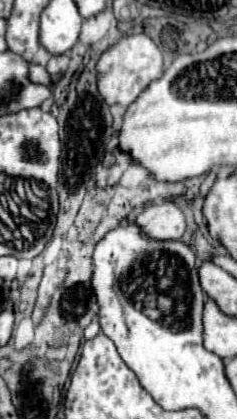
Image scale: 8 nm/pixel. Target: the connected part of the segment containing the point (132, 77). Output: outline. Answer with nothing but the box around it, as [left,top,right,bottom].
[96,33,164,107]

